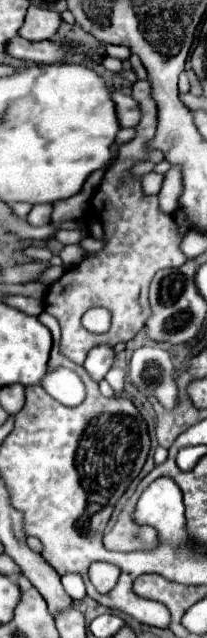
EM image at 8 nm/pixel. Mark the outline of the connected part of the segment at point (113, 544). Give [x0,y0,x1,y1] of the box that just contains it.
[103,486,159,552]

